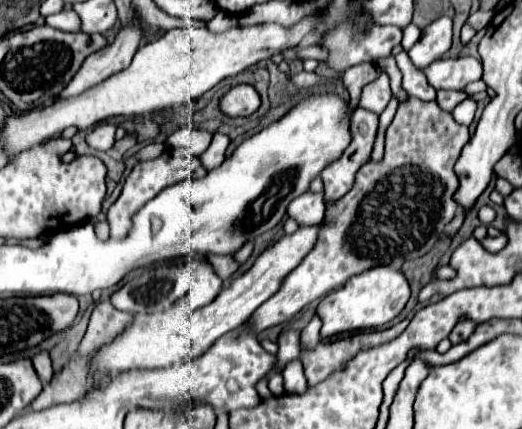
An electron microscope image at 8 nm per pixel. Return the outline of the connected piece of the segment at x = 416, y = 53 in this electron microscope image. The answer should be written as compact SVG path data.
M442 16L422 30L420 40L414 44L408 56L414 62L414 66L426 68L434 60L440 60L442 54L450 50L450 46L452 46L452 20L448 16Z

